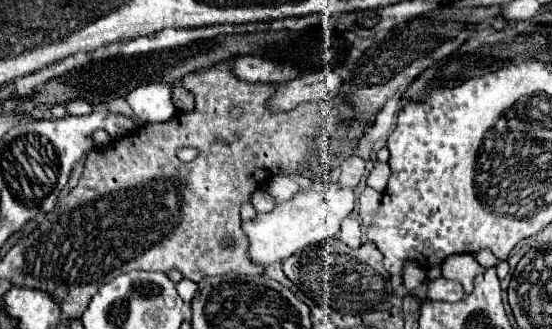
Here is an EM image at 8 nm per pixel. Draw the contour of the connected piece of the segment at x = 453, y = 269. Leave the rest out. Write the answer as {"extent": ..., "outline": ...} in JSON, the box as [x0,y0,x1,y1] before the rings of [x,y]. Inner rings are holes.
{"extent":[442,254,484,294],"outline":[[[466,254],[466,256],[450,256],[444,260],[442,264],[442,270],[444,270],[444,278],[450,278],[450,280],[458,280],[462,286],[464,286],[464,292],[470,294],[474,284],[474,276],[480,274],[484,268],[474,260],[472,254]]]}

